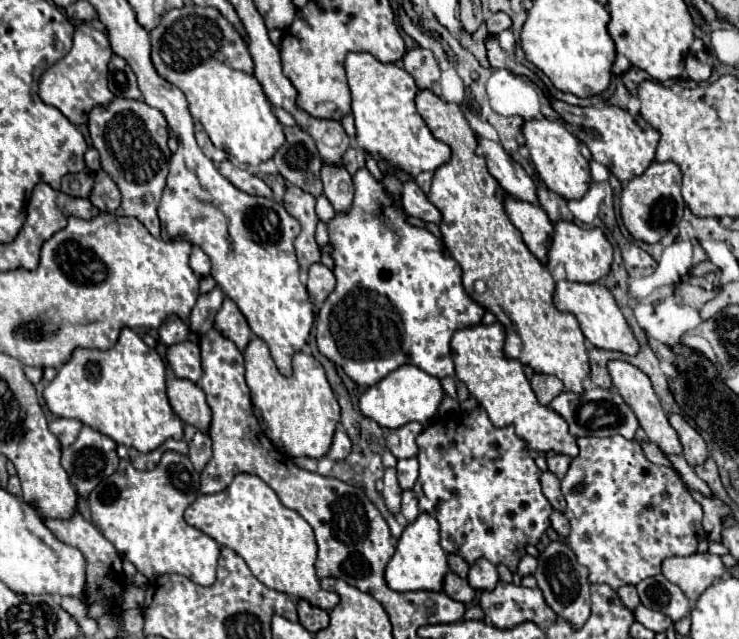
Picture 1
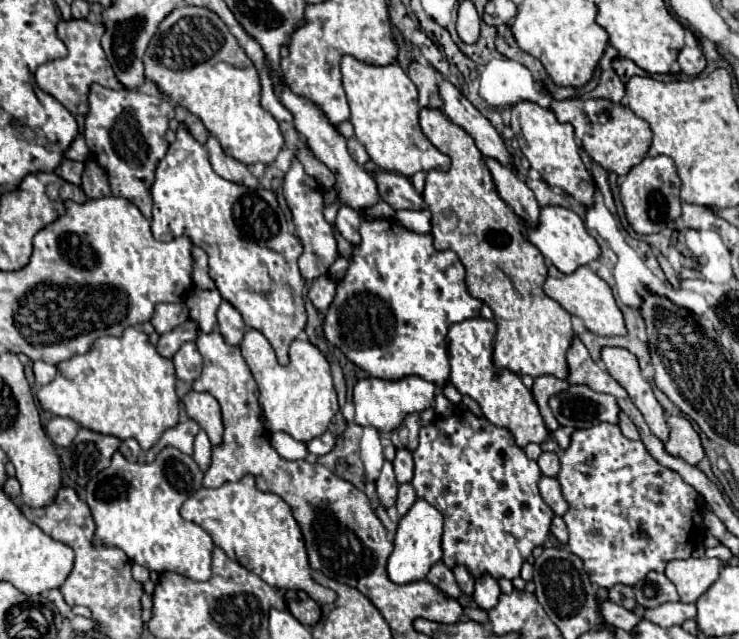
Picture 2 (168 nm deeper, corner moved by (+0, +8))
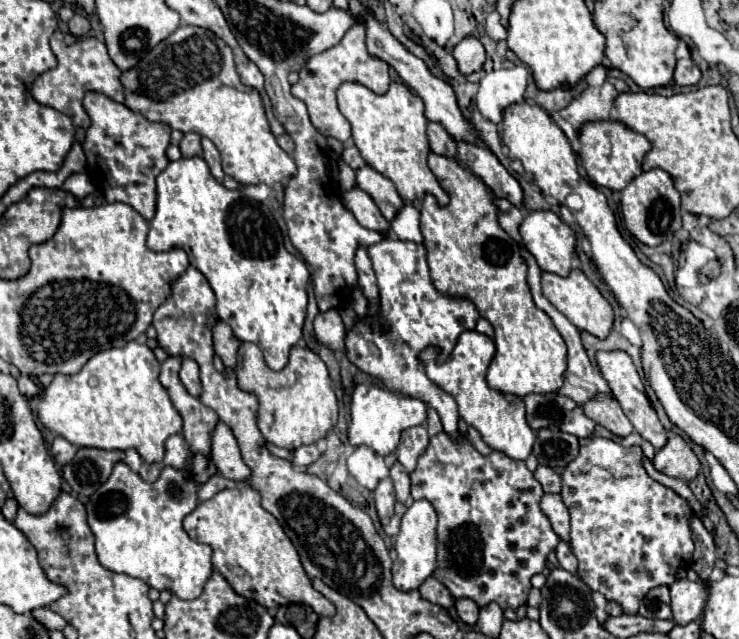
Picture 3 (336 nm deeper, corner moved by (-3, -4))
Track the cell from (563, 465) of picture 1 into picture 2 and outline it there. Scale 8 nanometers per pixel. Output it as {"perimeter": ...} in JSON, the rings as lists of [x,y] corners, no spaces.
{"perimeter":[[[543,452],[539,458],[537,458],[537,464],[541,468],[541,472],[549,478],[555,478],[559,474],[559,456],[553,454],[553,452]]]}

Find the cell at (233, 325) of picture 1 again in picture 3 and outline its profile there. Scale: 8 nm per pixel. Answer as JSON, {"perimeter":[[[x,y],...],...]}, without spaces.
{"perimeter":[[[218,320],[214,324],[212,332],[214,332],[214,350],[216,350],[216,354],[222,358],[224,366],[232,366],[234,368],[236,366],[236,358],[238,358],[238,348],[240,348],[242,342],[234,336],[232,328],[226,322],[222,322],[222,320]]]}

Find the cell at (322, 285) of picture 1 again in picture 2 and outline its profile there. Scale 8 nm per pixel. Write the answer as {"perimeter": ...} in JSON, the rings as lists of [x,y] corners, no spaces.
{"perimeter":[[[327,276],[317,278],[309,290],[309,300],[319,312],[327,312],[329,304],[333,302],[333,296],[335,296],[335,284]]]}

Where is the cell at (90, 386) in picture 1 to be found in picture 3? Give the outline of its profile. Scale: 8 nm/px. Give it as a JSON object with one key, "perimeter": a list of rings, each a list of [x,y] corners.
{"perimeter":[[[128,342],[122,348],[110,348],[92,356],[80,372],[66,376],[56,374],[46,388],[44,398],[38,404],[38,420],[58,432],[62,438],[76,446],[102,448],[102,450],[128,450],[134,448],[148,464],[160,462],[164,458],[164,442],[172,434],[182,432],[182,416],[170,402],[168,390],[158,380],[160,364],[154,352],[146,344]]]}

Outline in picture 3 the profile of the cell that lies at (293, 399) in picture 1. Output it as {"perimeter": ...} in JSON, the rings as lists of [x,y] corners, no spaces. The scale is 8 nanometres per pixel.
{"perimeter":[[[242,342],[238,352],[236,376],[240,388],[258,396],[258,428],[266,442],[272,442],[286,450],[296,450],[304,444],[314,444],[326,438],[328,430],[338,420],[338,400],[328,376],[328,368],[318,354],[308,348],[294,346],[290,362],[284,370],[274,372],[268,368],[262,350],[252,342]]]}

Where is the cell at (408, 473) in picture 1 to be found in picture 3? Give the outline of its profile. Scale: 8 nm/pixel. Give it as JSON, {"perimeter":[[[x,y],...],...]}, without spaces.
{"perimeter":[[[394,462],[394,466],[390,468],[390,478],[396,488],[396,500],[410,502],[410,474],[404,470],[400,462]]]}

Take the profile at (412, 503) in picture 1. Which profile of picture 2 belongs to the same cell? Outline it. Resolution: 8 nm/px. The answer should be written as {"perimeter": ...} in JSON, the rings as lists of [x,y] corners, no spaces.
{"perimeter":[[[401,484],[401,486],[399,486],[399,494],[397,494],[397,502],[395,502],[397,514],[399,514],[399,516],[405,516],[407,510],[413,506],[415,500],[417,500],[417,496],[415,496],[413,486],[411,486],[411,484]]]}

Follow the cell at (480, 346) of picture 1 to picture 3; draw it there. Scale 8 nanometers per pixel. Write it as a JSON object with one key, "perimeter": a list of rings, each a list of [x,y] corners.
{"perimeter":[[[472,330],[472,332],[460,334],[454,350],[450,352],[450,356],[444,364],[436,364],[432,370],[428,370],[428,348],[420,354],[420,360],[424,362],[428,378],[432,382],[436,382],[442,390],[446,390],[454,396],[454,400],[458,402],[460,416],[482,434],[484,442],[492,450],[504,452],[514,460],[526,460],[534,448],[536,430],[532,430],[526,420],[526,406],[520,396],[504,394],[504,392],[498,392],[488,386],[486,372],[488,372],[494,352],[496,352],[496,346],[494,346],[492,338]]]}

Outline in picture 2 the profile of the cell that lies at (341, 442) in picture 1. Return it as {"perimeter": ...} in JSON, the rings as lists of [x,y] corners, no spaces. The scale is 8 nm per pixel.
{"perimeter":[[[325,432],[319,438],[313,438],[311,442],[307,442],[305,446],[307,446],[307,450],[311,454],[323,456],[323,454],[327,454],[327,452],[331,452],[335,448],[335,436],[333,436],[333,432]]]}

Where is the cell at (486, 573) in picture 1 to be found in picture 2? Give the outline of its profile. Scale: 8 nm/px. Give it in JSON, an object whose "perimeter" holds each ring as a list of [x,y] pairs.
{"perimeter":[[[489,574],[481,576],[481,578],[475,582],[475,594],[473,594],[473,600],[477,602],[479,608],[483,608],[483,610],[495,608],[495,606],[497,606],[499,594],[501,594],[499,584],[497,584],[497,580],[493,580]]]}

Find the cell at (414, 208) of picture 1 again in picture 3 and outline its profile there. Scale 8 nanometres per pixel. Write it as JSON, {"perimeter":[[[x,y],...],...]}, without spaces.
{"perimeter":[[[364,166],[364,168],[356,170],[356,184],[364,192],[368,192],[372,196],[372,200],[376,202],[376,206],[380,208],[382,216],[388,222],[392,222],[396,218],[396,214],[402,210],[404,200],[396,192],[392,180],[386,178],[386,176],[382,176],[380,172],[372,170],[370,166]]]}

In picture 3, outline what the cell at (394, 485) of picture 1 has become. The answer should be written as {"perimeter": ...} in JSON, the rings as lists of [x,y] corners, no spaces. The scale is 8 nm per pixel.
{"perimeter":[[[384,478],[378,488],[374,490],[374,504],[378,510],[378,516],[382,522],[388,522],[392,518],[394,512],[394,504],[396,504],[396,494],[394,494],[394,484],[390,478]]]}

